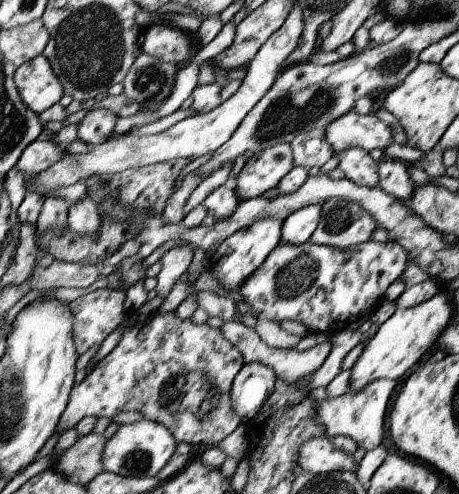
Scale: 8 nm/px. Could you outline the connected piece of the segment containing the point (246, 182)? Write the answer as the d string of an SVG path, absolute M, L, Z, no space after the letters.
M280 143L267 147L257 155L251 155L236 178L236 192L239 201L261 197L266 191L277 186L278 182L294 168L290 143Z

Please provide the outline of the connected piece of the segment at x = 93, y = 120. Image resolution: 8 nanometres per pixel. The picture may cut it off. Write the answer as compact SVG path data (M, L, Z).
M97 108L86 112L86 116L78 124L78 139L90 146L106 142L114 135L118 116L110 109Z

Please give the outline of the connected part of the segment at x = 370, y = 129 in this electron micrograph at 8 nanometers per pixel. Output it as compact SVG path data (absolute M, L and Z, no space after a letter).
M354 110L332 120L324 131L326 142L335 153L348 148L361 148L366 152L380 148L384 151L394 140L392 128L386 122L371 113L360 115Z

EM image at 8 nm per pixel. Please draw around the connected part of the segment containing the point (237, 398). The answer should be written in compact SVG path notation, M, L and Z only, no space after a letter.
M262 362L244 364L236 374L232 392L232 408L234 408L242 423L247 425L261 414L261 408L268 397L274 392L276 382L275 372Z

